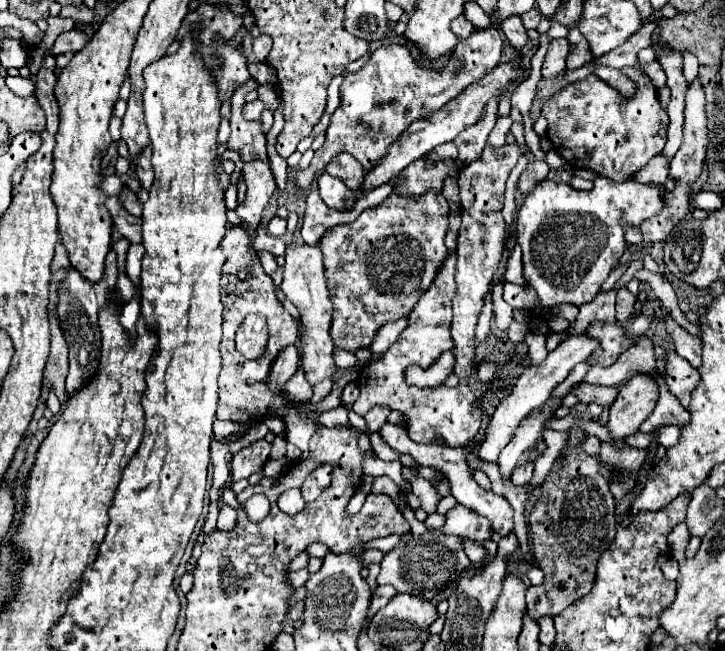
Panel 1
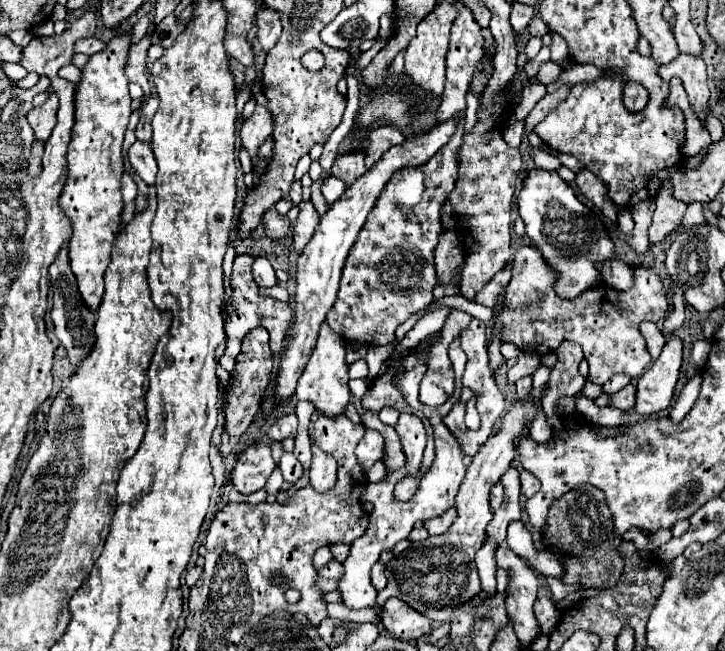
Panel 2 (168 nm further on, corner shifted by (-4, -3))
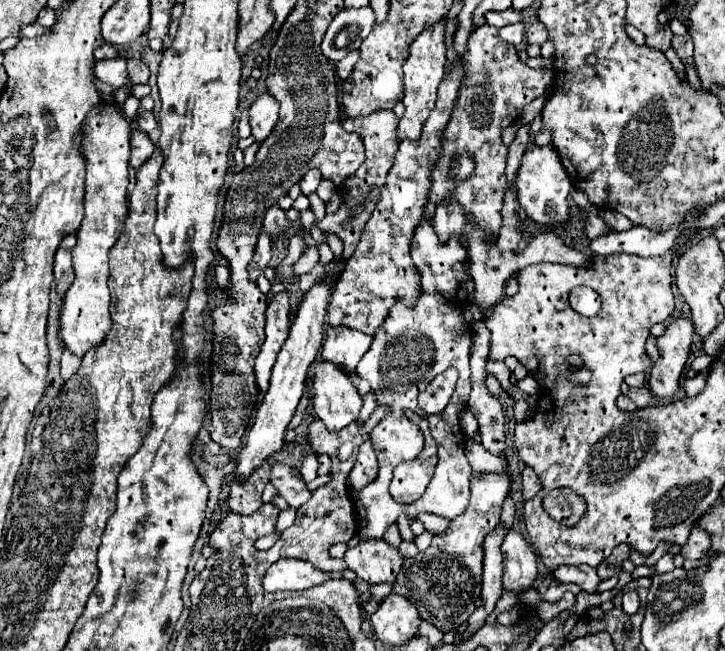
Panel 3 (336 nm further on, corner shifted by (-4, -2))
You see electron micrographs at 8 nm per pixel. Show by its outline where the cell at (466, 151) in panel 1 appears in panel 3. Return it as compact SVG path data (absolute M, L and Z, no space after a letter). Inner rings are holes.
M523 22L509 24L500 30L502 40L504 40L504 42L508 42L508 44L514 44L514 46L518 46L518 44L524 40L524 35L525 26Z

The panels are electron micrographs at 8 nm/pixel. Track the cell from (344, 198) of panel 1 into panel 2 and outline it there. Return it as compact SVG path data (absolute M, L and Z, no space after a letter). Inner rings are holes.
M328 177L328 181L322 185L322 195L328 201L328 205L340 199L344 191L346 191L346 185L342 183L342 179L336 179L336 177Z

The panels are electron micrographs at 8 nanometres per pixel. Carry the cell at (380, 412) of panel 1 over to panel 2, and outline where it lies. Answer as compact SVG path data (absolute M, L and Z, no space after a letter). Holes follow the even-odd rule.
M366 429L362 441L356 447L356 457L358 463L362 463L362 469L370 469L380 457L382 457L382 447L384 447L384 439L376 429Z

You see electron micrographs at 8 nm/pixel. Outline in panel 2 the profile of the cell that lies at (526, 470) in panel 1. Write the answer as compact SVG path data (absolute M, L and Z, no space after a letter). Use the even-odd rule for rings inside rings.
M528 471L520 473L520 483L522 483L522 493L526 497L532 497L540 489L540 481L532 473L528 473Z

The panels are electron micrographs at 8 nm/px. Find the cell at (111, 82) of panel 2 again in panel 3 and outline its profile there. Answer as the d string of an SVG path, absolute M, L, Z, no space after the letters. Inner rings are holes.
M106 102L102 110L94 110L86 118L82 154L86 154L86 216L78 228L78 244L72 250L74 280L64 294L64 304L58 320L58 338L62 348L82 358L90 348L100 346L112 326L110 320L110 292L108 292L108 252L116 244L124 220L126 190L128 188L128 160L130 160L130 122Z

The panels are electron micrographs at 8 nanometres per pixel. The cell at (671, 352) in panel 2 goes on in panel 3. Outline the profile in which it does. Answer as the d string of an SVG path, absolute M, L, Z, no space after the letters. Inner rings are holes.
M676 318L668 324L666 332L658 338L660 358L650 372L650 390L658 398L672 398L678 390L678 378L690 354L694 326L690 318Z

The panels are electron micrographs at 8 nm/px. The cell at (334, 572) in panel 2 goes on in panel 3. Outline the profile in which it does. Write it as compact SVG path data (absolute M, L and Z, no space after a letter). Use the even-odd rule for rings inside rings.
M282 558L270 566L270 570L264 576L264 590L276 592L276 590L306 590L316 584L322 584L330 578L346 578L356 580L356 574L352 570L344 572L322 572L314 568L310 562L304 560L292 560Z

